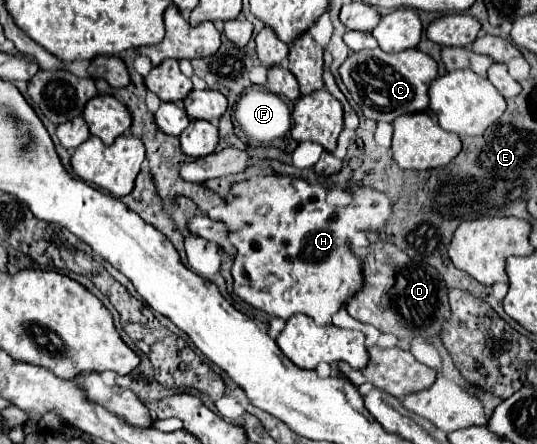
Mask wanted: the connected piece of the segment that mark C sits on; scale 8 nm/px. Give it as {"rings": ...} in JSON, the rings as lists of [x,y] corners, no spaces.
{"rings":[[[365,49],[351,53],[339,67],[339,75],[351,93],[351,99],[359,105],[363,115],[373,121],[391,123],[405,113],[419,113],[429,107],[429,83],[437,77],[437,63],[419,49],[407,49],[401,53],[385,53],[383,49]]]}

